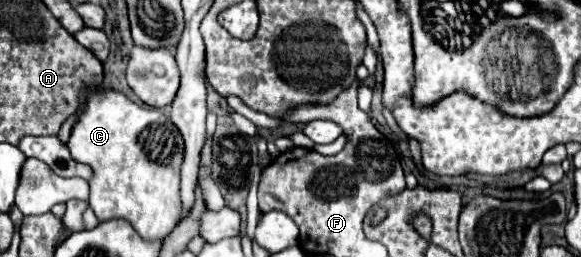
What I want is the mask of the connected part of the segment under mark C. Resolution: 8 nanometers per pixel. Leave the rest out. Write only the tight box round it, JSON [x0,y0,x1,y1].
[67,90,183,240]

